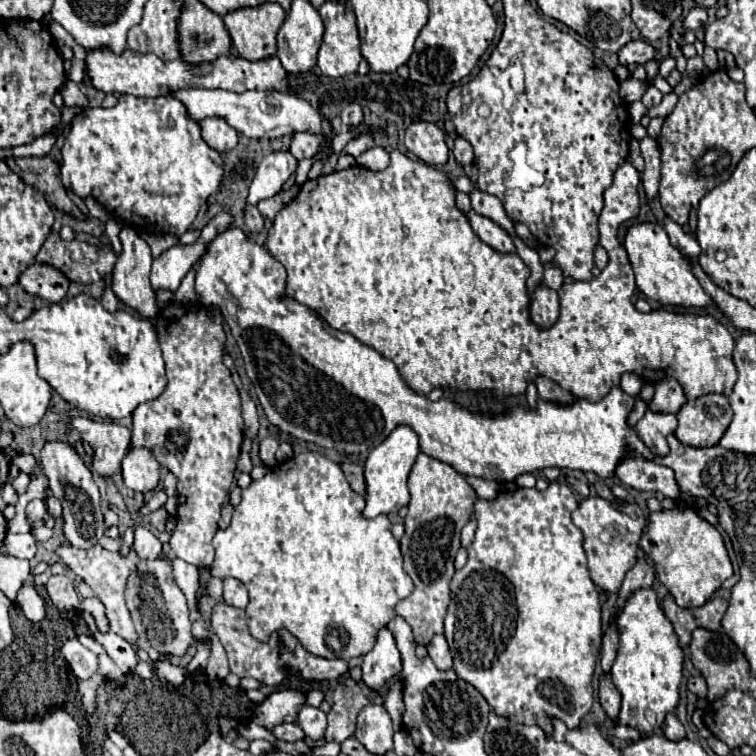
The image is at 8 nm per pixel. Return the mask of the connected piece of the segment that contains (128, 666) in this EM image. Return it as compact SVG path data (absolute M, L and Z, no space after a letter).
M83 614L83 618L85 618L89 630L93 632L95 640L97 640L99 644L105 646L107 654L115 660L115 664L117 664L125 674L133 672L135 666L137 666L137 654L135 654L133 646L131 646L127 640L123 640L121 636L113 634L113 632L109 632L109 634L101 634L101 632L97 632L95 622L93 622L93 618L91 618L89 614Z

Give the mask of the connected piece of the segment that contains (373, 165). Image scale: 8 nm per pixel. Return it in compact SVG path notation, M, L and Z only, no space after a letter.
M375 146L367 152L363 152L359 158L357 158L357 164L359 166L365 166L369 170L383 170L387 164L389 164L389 154L385 148L381 146Z

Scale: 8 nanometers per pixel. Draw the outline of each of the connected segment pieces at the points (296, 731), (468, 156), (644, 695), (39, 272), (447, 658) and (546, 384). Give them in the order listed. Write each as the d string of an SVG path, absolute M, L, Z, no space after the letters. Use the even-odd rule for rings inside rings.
M279 724L279 726L273 730L273 734L275 734L275 738L285 740L285 742L305 740L305 734L303 734L303 730L301 730L297 724Z
M455 138L455 148L453 148L455 160L459 164L471 164L473 162L473 146L465 138Z
M639 588L631 592L615 624L619 632L619 650L613 662L611 680L623 696L619 724L637 728L647 736L661 728L665 714L673 712L679 704L683 650L677 644L677 634L665 618L653 588Z
M33 264L33 266L29 266L19 276L17 284L25 292L29 292L33 296L41 296L45 300L59 298L59 292L63 292L63 298L65 298L67 290L69 290L69 278L61 270L57 270L57 268L49 266L49 264ZM59 286L61 286L61 290L57 292L55 288L59 288Z
M437 634L429 644L427 644L427 650L429 650L429 656L433 658L433 662L437 664L439 670L447 670L453 666L453 660L451 660L451 652L449 652L449 646L447 646L447 640L443 634Z
M537 376L535 384L537 384L537 392L539 392L539 396L541 396L543 400L561 402L561 404L573 402L573 396L571 396L569 392L565 392L559 384L555 384L553 380L549 380L549 378L545 378L545 376Z

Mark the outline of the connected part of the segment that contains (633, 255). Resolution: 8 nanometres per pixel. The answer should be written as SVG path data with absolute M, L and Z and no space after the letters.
M635 224L625 234L623 246L629 254L637 288L651 300L663 306L685 306L685 308L709 308L713 298L703 290L697 276L691 272L691 260L685 258L677 248L671 246L667 232L661 224Z

